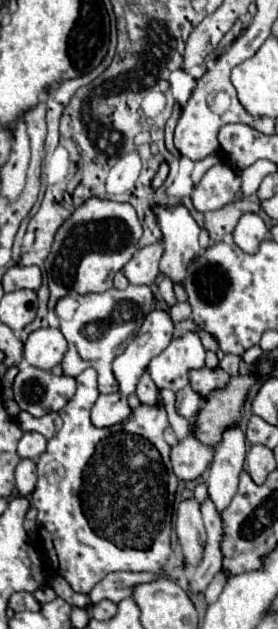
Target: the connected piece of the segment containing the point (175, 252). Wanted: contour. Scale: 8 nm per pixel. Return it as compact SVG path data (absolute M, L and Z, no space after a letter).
M183 206L155 208L165 254L161 258L161 274L171 278L175 284L183 284L187 266L193 262L199 250L199 226Z

